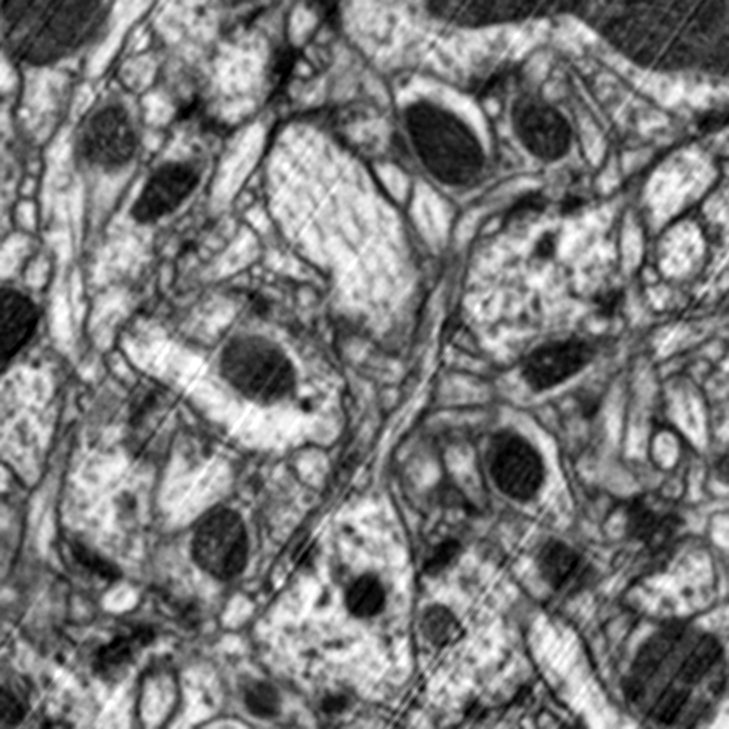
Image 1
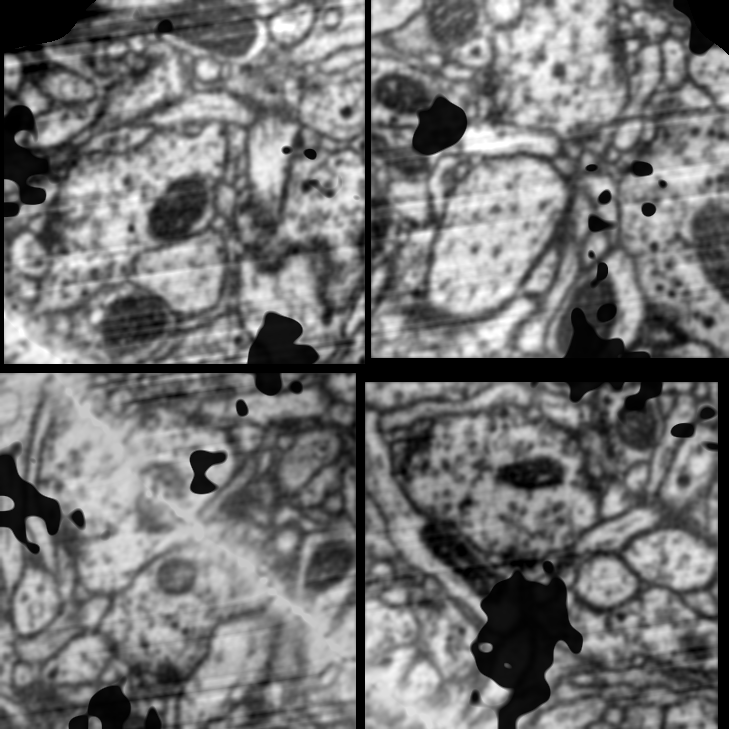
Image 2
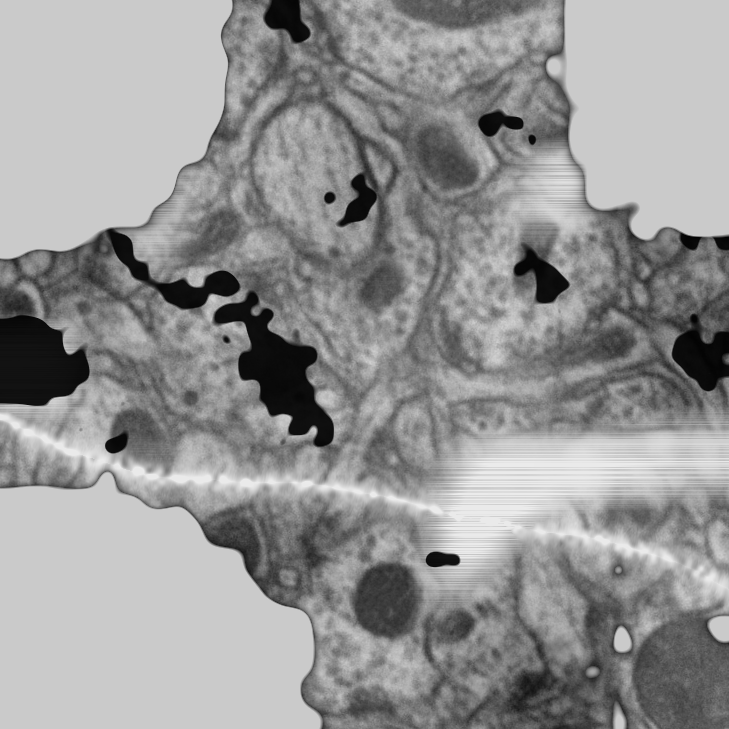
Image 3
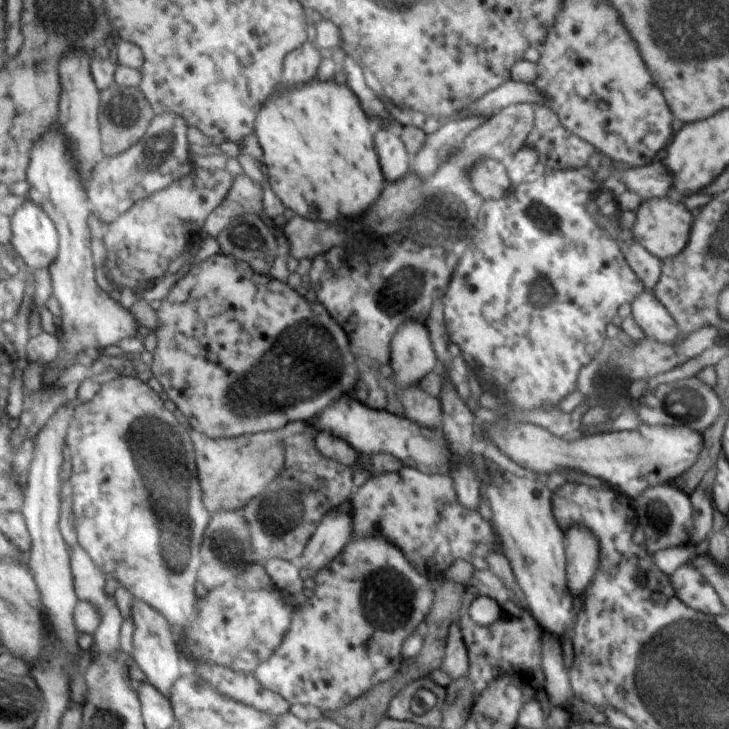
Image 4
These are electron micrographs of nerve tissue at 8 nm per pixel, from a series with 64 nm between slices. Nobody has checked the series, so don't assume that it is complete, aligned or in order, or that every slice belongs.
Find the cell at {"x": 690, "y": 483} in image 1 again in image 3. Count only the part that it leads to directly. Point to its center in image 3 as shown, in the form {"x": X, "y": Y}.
{"x": 698, "y": 502}

